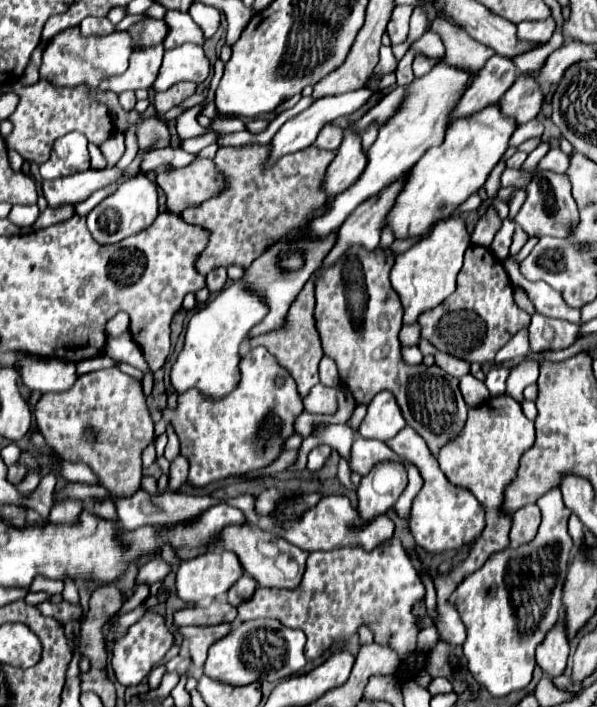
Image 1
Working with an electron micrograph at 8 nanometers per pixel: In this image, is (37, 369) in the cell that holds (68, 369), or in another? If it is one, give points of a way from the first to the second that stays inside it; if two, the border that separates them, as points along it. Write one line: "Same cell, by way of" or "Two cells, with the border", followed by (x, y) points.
Same cell, by way of (54, 373)

